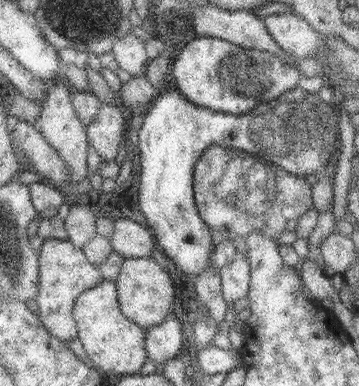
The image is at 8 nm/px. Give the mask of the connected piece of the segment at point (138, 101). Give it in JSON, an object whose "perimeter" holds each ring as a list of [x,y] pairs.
{"perimeter":[[[143,74],[122,84],[121,93],[123,98],[121,107],[131,115],[139,110],[147,109],[158,91]]]}

